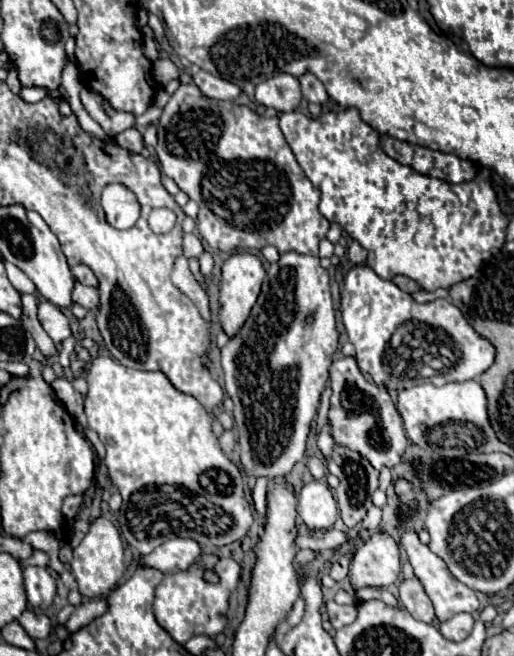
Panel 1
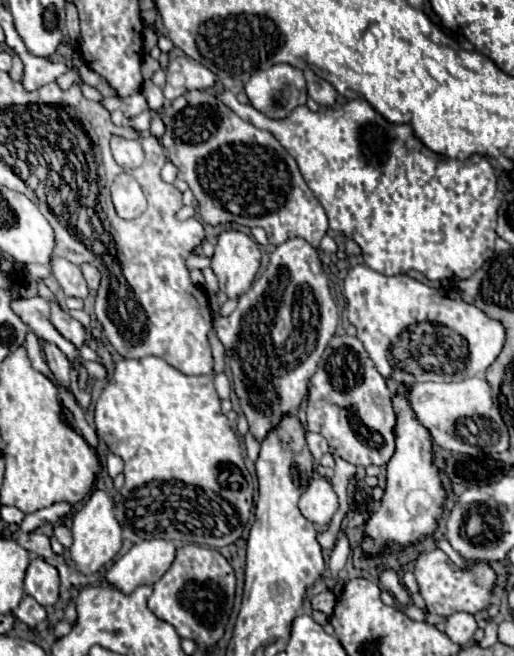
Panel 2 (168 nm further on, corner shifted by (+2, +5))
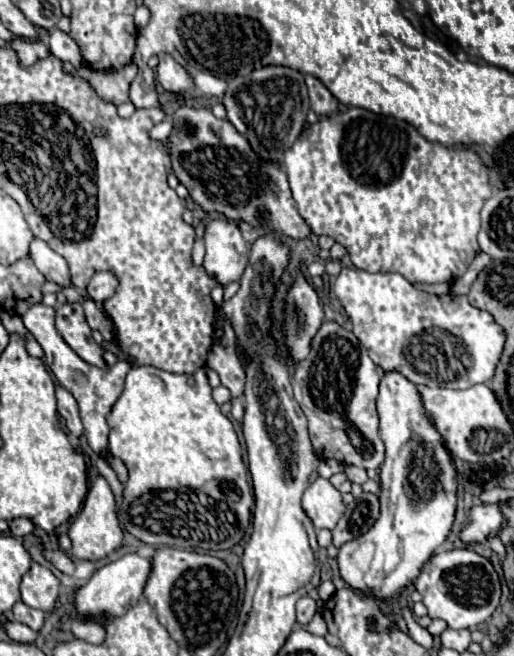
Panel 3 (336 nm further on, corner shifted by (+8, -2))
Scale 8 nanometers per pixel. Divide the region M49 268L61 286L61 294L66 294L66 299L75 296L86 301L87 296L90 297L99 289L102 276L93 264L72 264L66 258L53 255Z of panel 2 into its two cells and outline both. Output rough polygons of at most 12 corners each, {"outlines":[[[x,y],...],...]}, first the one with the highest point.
{"outlines":[[[53,255],[49,268],[61,294],[91,296],[79,265]],[[93,264],[79,267],[86,279],[90,294],[99,289],[101,272]]]}

